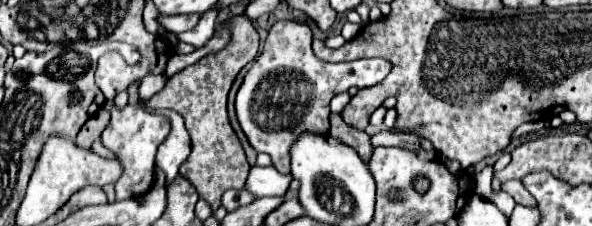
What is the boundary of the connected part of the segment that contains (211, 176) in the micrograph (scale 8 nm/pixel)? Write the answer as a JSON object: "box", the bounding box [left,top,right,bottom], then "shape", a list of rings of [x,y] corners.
{"box":[148,16,258,210],"shape":[[[232,16],[230,20],[226,20],[226,24],[230,28],[230,42],[226,44],[226,48],[222,48],[220,52],[210,52],[196,64],[174,74],[172,78],[168,78],[166,86],[148,100],[148,106],[152,108],[170,108],[182,114],[192,140],[192,152],[182,164],[180,174],[196,188],[198,196],[204,198],[212,206],[212,210],[220,208],[220,196],[226,190],[240,190],[244,186],[250,170],[240,140],[228,122],[226,100],[238,72],[256,58],[258,32],[246,16]]]}

